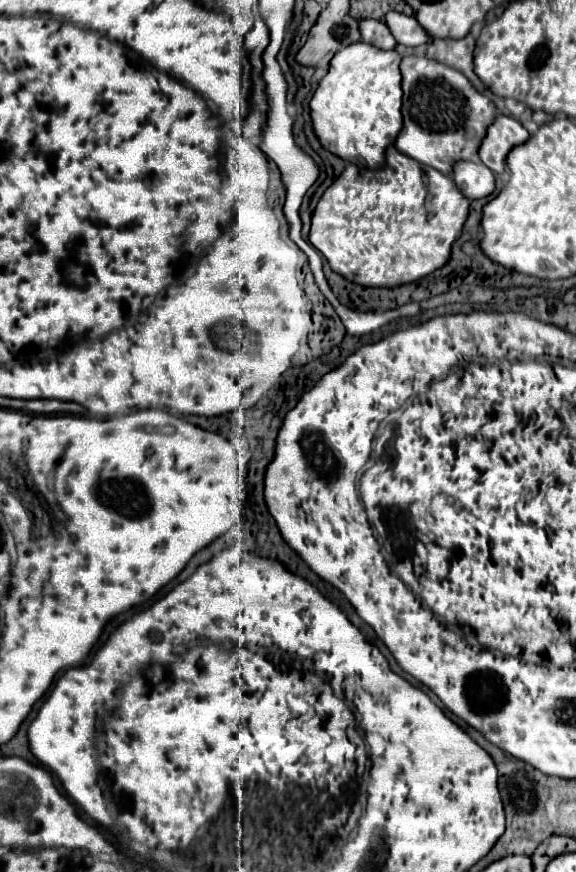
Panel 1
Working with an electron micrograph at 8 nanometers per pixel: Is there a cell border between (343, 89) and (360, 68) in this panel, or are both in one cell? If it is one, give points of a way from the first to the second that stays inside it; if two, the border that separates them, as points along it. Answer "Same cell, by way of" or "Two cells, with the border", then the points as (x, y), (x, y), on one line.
Same cell, by way of (348, 78)

